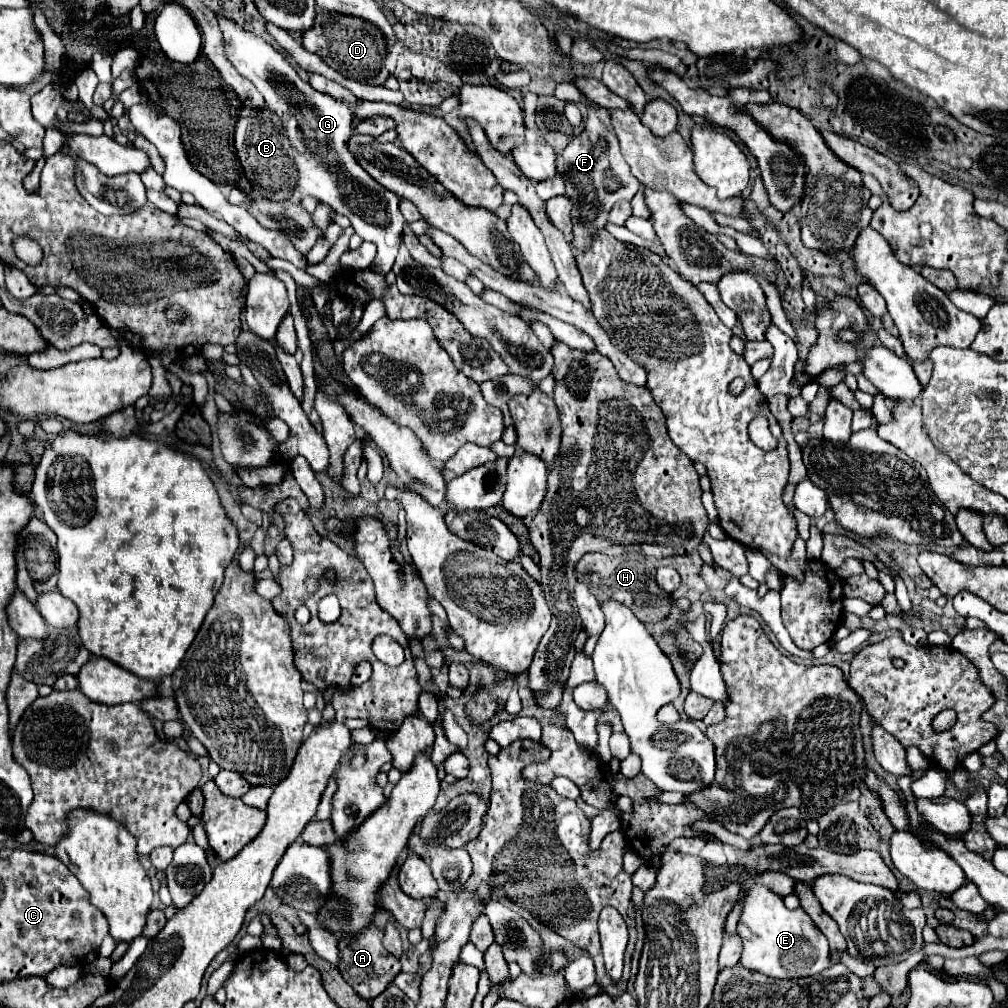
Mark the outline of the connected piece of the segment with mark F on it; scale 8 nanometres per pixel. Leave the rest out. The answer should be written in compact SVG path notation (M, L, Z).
M587 107L585 129L557 155L557 171L561 171L567 195L573 201L573 243L579 249L587 249L591 237L603 229L615 201L631 201L641 189L641 183L631 175L619 151L619 139L615 139L615 131L611 131L611 115L605 107Z

